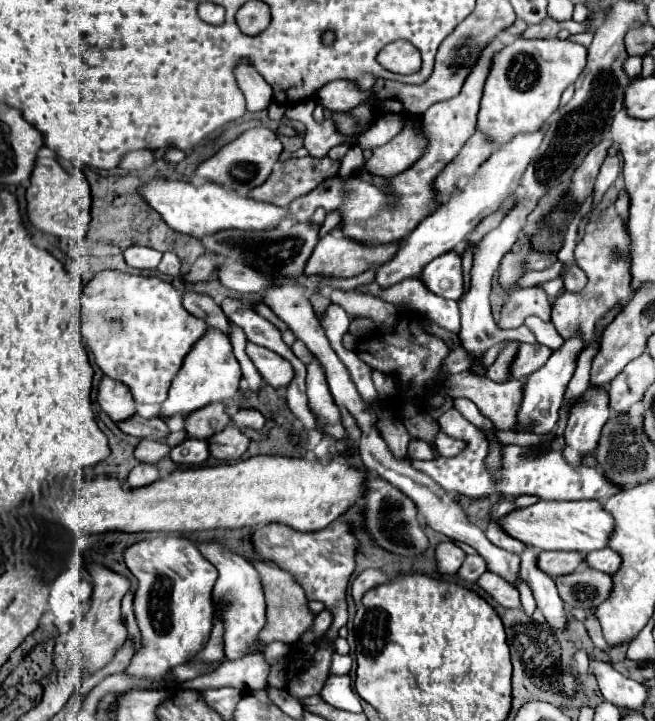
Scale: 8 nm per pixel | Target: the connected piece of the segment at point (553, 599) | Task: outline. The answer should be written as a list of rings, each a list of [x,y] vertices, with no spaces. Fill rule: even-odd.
[[[527,547],[523,551],[523,555],[521,555],[521,577],[533,589],[537,607],[545,615],[547,623],[557,631],[565,631],[567,629],[567,615],[563,609],[563,601],[557,593],[557,585],[555,585],[553,577],[545,575],[537,567],[537,563],[535,563],[537,555],[539,555],[539,551],[533,547]]]

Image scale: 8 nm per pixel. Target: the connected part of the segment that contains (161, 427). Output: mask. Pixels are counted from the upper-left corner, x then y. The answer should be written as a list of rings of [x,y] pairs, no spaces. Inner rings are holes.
[[[133,415],[133,417],[127,417],[127,419],[119,421],[117,427],[119,427],[123,433],[133,435],[133,437],[149,437],[149,435],[155,435],[159,441],[169,433],[165,421],[161,421],[159,417],[143,419],[141,415]]]

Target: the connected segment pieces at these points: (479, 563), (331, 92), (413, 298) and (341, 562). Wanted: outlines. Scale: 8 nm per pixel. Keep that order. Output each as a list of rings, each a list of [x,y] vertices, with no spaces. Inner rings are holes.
[[[467,555],[461,569],[457,571],[457,575],[469,583],[475,583],[481,577],[481,573],[485,573],[485,571],[487,571],[485,561],[479,555]]]
[[[331,81],[313,95],[313,99],[329,111],[347,111],[351,107],[357,107],[357,103],[363,103],[367,97],[369,91],[361,93],[349,81]]]
[[[421,277],[405,279],[405,281],[389,287],[389,289],[381,289],[381,287],[377,287],[377,283],[373,283],[373,287],[365,287],[363,291],[377,295],[383,301],[393,303],[395,307],[407,305],[411,311],[423,315],[425,319],[437,323],[439,327],[443,327],[451,333],[459,333],[457,303],[441,299],[435,293],[431,293],[425,287],[425,283],[421,281]]]
[[[333,521],[325,529],[301,533],[281,523],[259,525],[253,533],[253,547],[263,561],[291,573],[293,579],[303,587],[309,601],[323,601],[327,605],[335,617],[331,629],[327,631],[333,641],[337,631],[348,621],[346,590],[355,569],[355,537],[351,535],[349,527],[341,521]]]

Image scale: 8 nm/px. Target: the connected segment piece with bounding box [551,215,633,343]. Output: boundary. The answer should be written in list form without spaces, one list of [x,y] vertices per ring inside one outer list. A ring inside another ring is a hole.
[[[603,217],[599,219],[577,243],[575,261],[587,275],[587,285],[579,293],[563,293],[553,301],[551,321],[563,339],[581,333],[585,343],[591,343],[595,321],[603,317],[611,307],[625,305],[633,295],[631,275],[629,275],[629,233],[621,221],[621,217]],[[621,249],[625,259],[613,259],[611,251]]]

